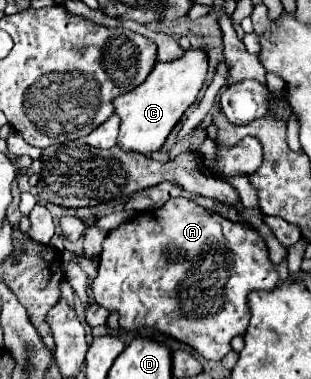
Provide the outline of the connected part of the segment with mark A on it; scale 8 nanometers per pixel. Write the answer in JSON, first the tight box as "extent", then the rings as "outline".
{"extent":[93,197,277,361],"outline":[[[175,197],[159,209],[137,213],[131,221],[107,233],[93,293],[95,301],[109,313],[119,313],[119,325],[123,329],[131,333],[155,329],[165,337],[193,347],[205,359],[221,361],[231,351],[231,339],[243,335],[249,325],[247,295],[251,291],[271,291],[277,283],[277,269],[269,261],[267,245],[255,229],[207,211],[187,197]]]}

